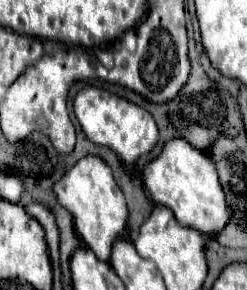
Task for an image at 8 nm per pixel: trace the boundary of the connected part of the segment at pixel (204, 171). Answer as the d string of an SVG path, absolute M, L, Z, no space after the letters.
M179 138L169 140L161 156L145 166L143 182L151 200L155 204L163 204L171 208L171 212L175 212L175 218L183 226L195 228L205 236L219 234L225 228L229 220L229 210L225 202L225 192L219 184L215 164L205 152L199 152L185 140L179 140Z

